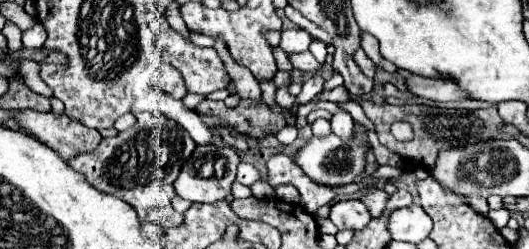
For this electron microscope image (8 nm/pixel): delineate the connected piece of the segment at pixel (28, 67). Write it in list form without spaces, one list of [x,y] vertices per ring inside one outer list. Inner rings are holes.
[[[25,61],[21,69],[23,69],[23,79],[27,81],[27,85],[29,85],[35,93],[45,95],[47,99],[55,97],[53,91],[51,91],[51,89],[45,85],[45,81],[39,77],[39,65],[35,65],[35,61]]]

